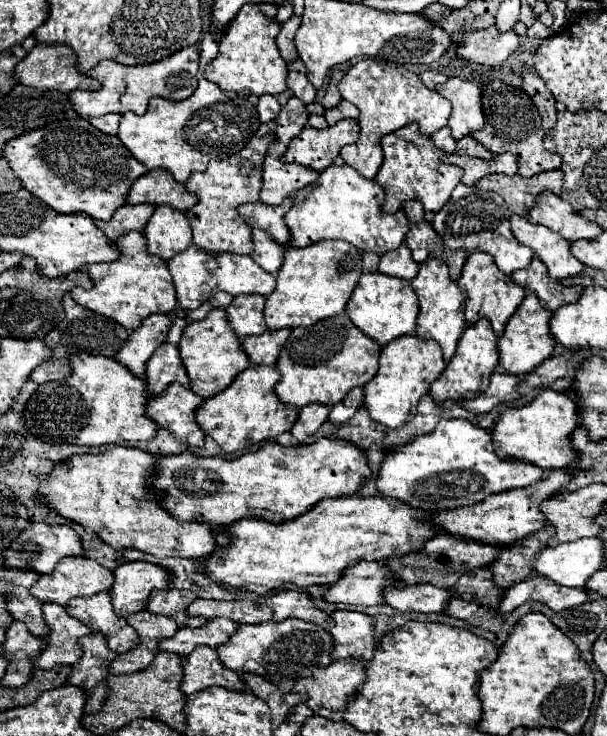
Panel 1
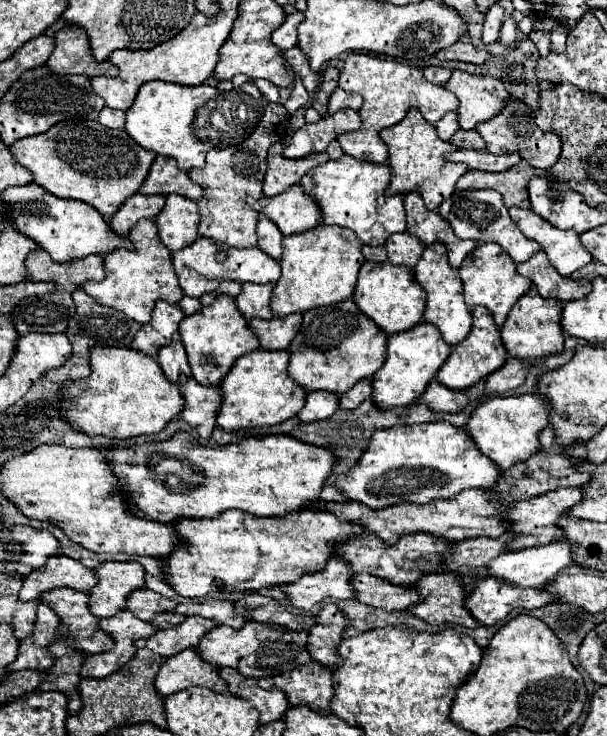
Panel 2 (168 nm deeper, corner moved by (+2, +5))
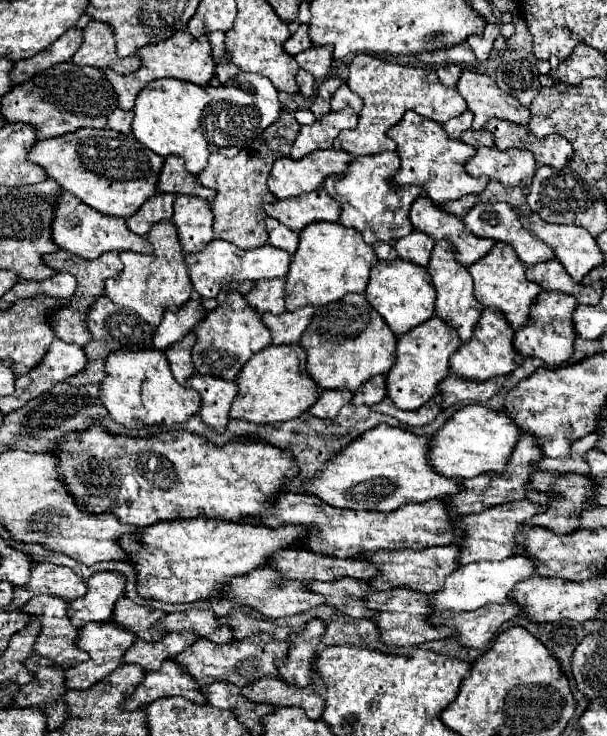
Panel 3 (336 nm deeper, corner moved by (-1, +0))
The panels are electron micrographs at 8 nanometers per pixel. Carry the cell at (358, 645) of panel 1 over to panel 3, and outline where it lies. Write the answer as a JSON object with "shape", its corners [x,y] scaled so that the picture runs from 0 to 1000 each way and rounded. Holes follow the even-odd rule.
{"shape":[[[509,842],[506,853],[489,864],[483,880],[476,883],[470,897],[456,897],[456,908],[466,924],[483,927],[496,935],[512,932],[512,916],[516,916],[516,899],[522,894],[522,880],[529,875],[529,867],[535,861],[535,845],[529,842]]]}

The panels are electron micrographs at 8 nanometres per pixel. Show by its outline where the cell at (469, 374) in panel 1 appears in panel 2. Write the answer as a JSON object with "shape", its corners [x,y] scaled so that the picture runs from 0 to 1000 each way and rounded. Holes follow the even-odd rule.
{"shape":[[[781,417],[778,423],[778,450],[774,455],[745,471],[745,480],[738,482],[735,493],[725,499],[718,515],[728,518],[728,523],[741,526],[741,529],[764,529],[774,526],[781,520],[787,520],[791,515],[804,512],[807,507],[814,507],[817,501],[824,501],[834,493],[837,477],[830,474],[830,466],[824,461],[824,447],[811,433],[811,425],[804,425],[801,417]]]}

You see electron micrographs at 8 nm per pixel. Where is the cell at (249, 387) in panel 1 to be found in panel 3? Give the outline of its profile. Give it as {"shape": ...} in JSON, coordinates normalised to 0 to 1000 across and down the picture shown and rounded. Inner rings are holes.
{"shape":[[[493,467],[440,470],[420,481],[390,511],[390,541],[381,552],[381,568],[420,576],[453,576],[496,565],[526,541],[526,527],[502,503],[502,481]]]}

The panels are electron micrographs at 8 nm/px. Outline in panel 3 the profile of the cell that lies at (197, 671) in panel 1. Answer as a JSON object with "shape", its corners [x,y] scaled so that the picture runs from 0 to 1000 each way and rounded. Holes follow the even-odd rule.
{"shape":[[[275,897],[265,905],[265,910],[239,916],[229,935],[206,954],[206,965],[242,959],[245,954],[255,954],[259,948],[272,948],[272,946],[298,946],[325,957],[341,957],[338,943],[331,940],[321,921],[315,921],[315,916],[305,908],[298,908],[298,902],[292,902],[288,897]]]}

